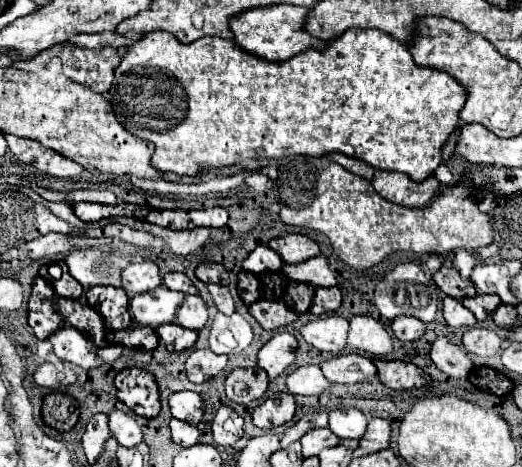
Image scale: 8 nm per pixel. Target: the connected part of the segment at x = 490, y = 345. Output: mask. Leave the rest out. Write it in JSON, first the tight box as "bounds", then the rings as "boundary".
{"bounds":[463,328,499,356],"boundary":[[[471,328],[463,334],[463,348],[477,356],[493,356],[499,352],[499,336],[493,330]]]}

